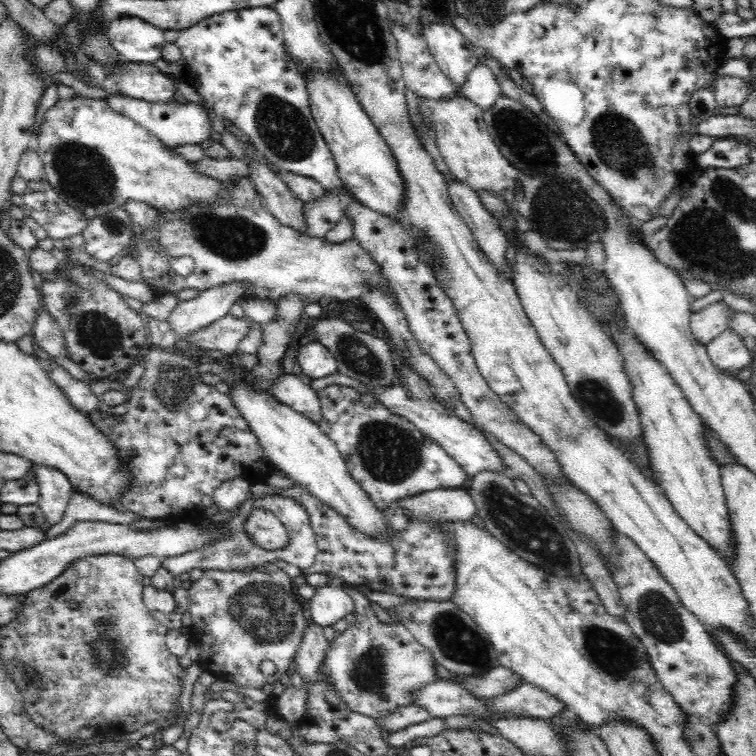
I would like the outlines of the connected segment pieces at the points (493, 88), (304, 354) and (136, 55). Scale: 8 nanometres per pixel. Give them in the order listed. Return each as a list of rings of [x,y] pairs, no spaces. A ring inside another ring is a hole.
[[[482,62],[468,74],[462,94],[483,111],[487,111],[503,96],[496,75],[488,65]]]
[[[315,340],[296,348],[297,361],[302,367],[303,374],[313,380],[339,372],[334,356],[321,345],[320,341]]]
[[[136,17],[114,19],[108,25],[108,42],[123,61],[153,64],[166,44],[164,31]]]

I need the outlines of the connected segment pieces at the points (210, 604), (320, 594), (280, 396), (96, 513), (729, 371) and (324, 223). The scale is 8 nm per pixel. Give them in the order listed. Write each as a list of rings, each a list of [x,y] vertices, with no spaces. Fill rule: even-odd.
[[[264,564],[260,568],[244,572],[206,570],[200,579],[191,583],[187,589],[192,619],[189,637],[199,652],[198,664],[203,672],[209,672],[217,680],[234,682],[252,690],[262,689],[264,684],[279,680],[282,674],[290,673],[304,630],[308,626],[308,618],[299,595],[294,598],[286,592],[286,588],[270,584],[266,580],[268,576],[282,576],[282,572],[284,570],[280,570],[275,564]],[[264,660],[272,660],[275,663],[277,668],[275,677],[260,671],[259,666]]]
[[[328,584],[316,589],[315,594],[309,600],[309,618],[314,624],[321,626],[332,626],[344,616],[354,611],[354,601],[342,586]]]
[[[284,373],[273,382],[271,390],[278,401],[291,406],[292,410],[303,414],[311,422],[318,425],[322,420],[317,392],[300,377],[296,377],[293,373]]]
[[[74,490],[64,516],[60,522],[52,525],[47,532],[44,532],[44,539],[46,536],[51,539],[66,532],[76,522],[98,521],[129,525],[132,522],[138,522],[138,520],[142,520],[142,517],[128,511],[120,512],[110,505],[104,506],[95,498]]]
[[[727,329],[705,345],[711,362],[724,375],[736,377],[754,358],[742,338],[732,330]]]
[[[346,188],[341,193],[325,191],[318,200],[303,203],[306,230],[302,235],[324,239],[326,233],[344,216],[352,200],[349,193]]]

